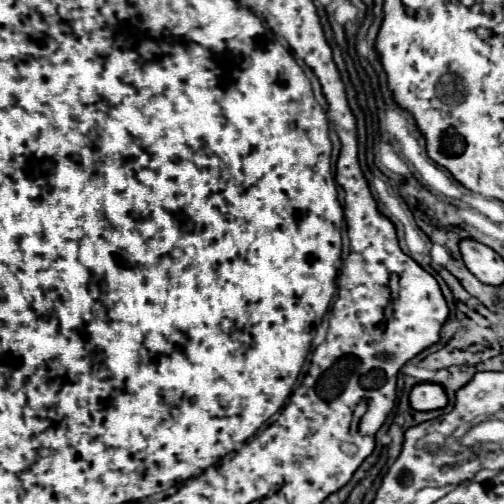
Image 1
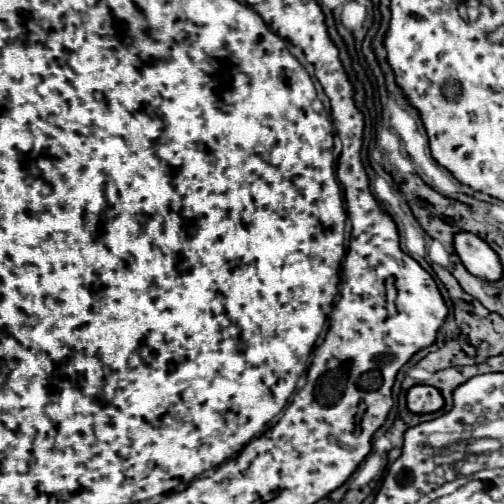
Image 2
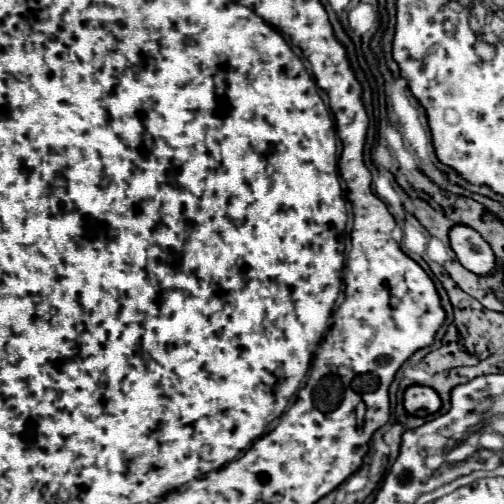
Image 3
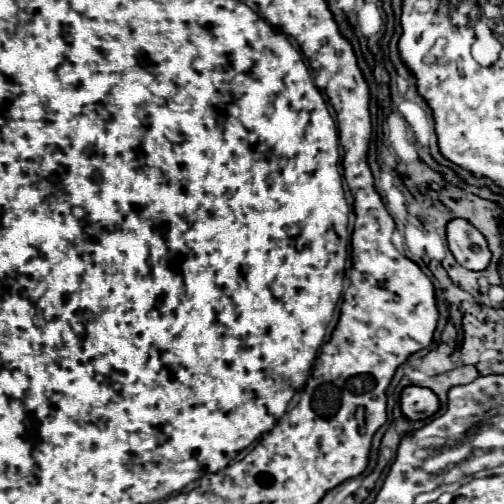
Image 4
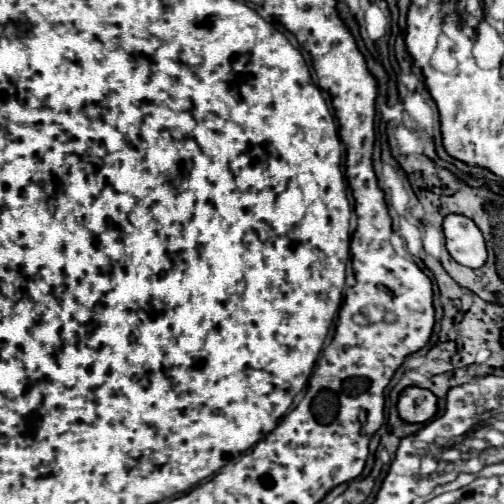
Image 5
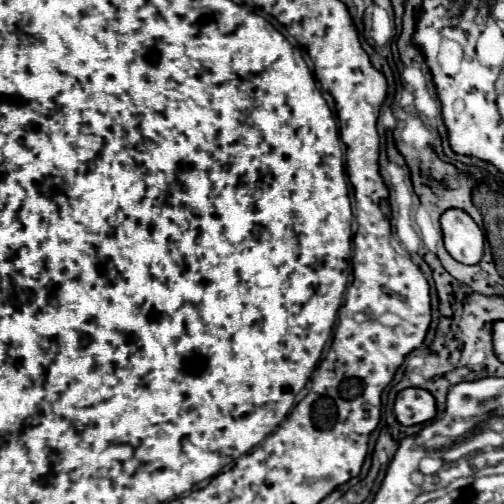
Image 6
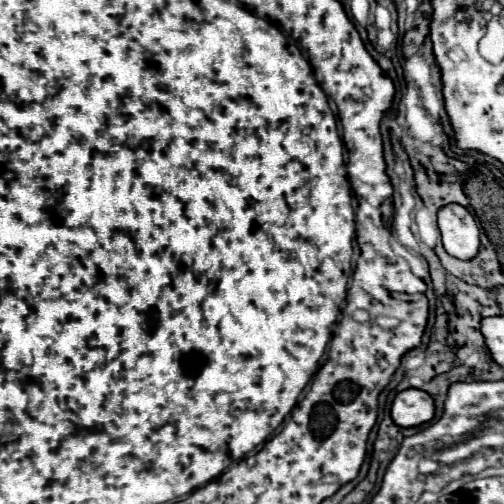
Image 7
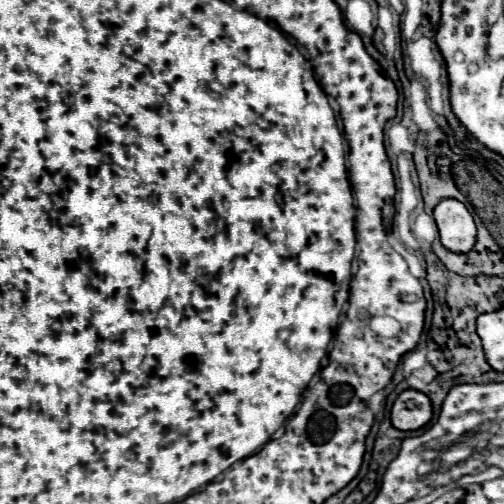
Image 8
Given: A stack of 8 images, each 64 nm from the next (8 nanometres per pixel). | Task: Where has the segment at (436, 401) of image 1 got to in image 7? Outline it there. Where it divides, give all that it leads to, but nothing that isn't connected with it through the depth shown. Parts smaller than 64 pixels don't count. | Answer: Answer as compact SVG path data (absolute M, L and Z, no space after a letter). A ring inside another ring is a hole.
M408 388L394 398L392 420L402 428L420 426L434 418L434 400L428 392Z

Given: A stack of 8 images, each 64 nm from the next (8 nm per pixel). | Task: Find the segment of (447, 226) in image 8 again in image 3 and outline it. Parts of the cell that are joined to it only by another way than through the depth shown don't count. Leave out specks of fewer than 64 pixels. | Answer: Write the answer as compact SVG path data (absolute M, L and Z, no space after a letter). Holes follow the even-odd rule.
M454 226L450 230L450 244L452 250L456 252L460 264L478 274L478 276L488 276L496 270L496 256L488 242L472 228L468 226Z

